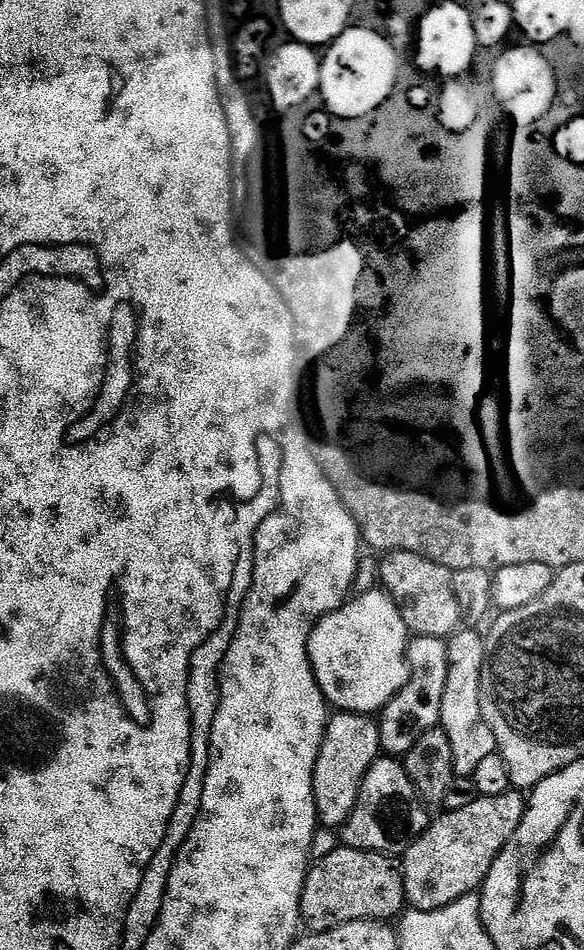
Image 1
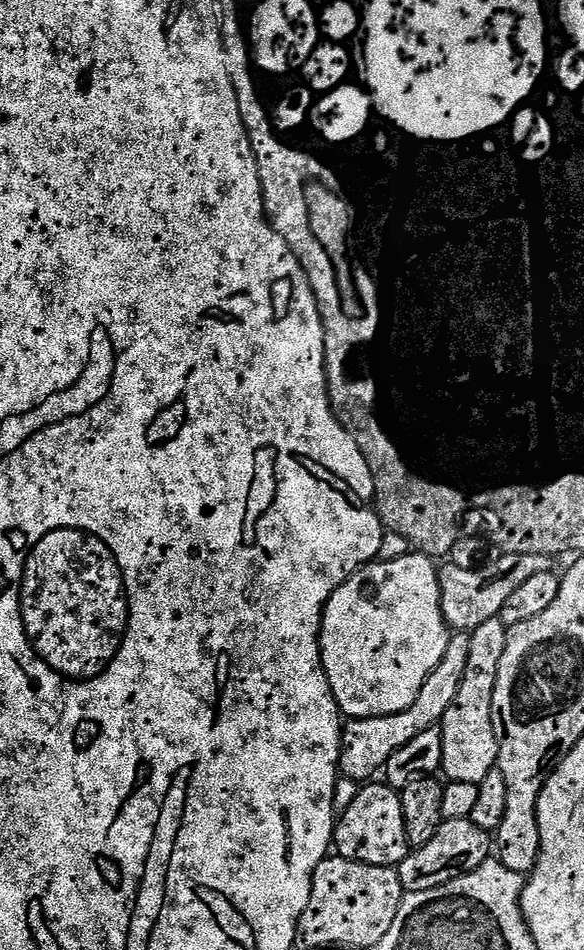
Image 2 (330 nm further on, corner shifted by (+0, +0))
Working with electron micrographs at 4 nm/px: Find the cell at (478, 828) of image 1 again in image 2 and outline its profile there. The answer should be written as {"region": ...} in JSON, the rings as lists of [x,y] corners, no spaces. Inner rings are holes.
{"region":[[[472,819],[445,820],[441,824],[438,834],[426,842],[426,846],[412,848],[406,859],[398,865],[400,881],[405,892],[417,892],[418,890],[434,890],[446,882],[450,882],[459,876],[465,876],[473,872],[484,861],[489,859],[494,844],[489,833],[483,832]]]}

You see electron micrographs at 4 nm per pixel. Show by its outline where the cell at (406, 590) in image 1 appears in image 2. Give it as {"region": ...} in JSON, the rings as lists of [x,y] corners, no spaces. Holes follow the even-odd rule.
{"region":[[[509,552],[502,554],[492,563],[490,568],[478,570],[462,570],[462,566],[454,566],[451,562],[445,563],[439,569],[440,597],[442,598],[442,614],[449,629],[458,632],[472,633],[482,622],[499,617],[502,606],[506,606],[506,598],[518,590],[518,586],[534,574],[553,571],[553,557],[546,554],[518,554]]]}

